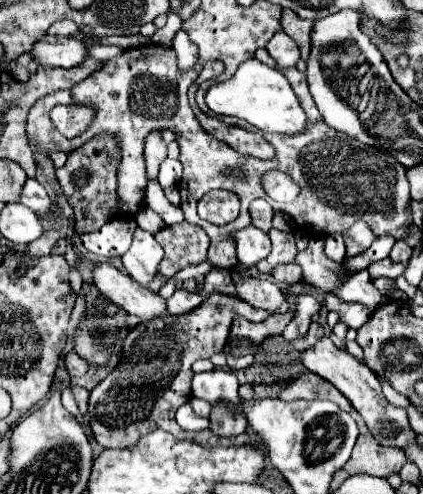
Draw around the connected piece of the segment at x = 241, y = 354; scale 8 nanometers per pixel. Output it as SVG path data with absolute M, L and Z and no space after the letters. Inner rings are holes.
M293 312L273 314L265 322L249 322L243 316L235 316L225 350L223 350L227 356L227 366L235 370L251 366L255 352L259 348L259 342L265 342L271 336L281 336L291 316Z

